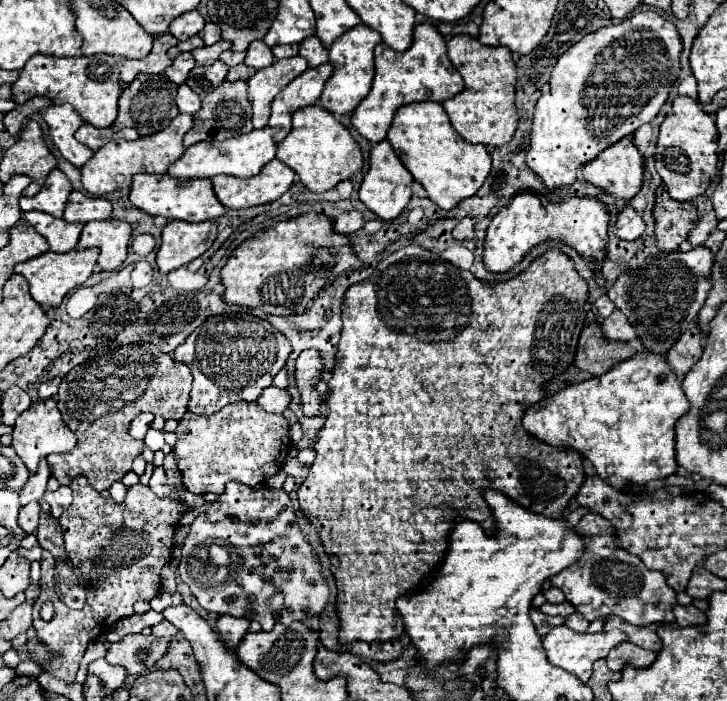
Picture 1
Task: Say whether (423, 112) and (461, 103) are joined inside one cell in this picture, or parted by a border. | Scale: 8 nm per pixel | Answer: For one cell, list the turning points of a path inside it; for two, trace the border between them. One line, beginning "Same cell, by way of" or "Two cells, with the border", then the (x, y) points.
Two cells, with the border (441, 102), (443, 109), (449, 116), (451, 125), (453, 125), (455, 131), (465, 141), (484, 145), (489, 149)

